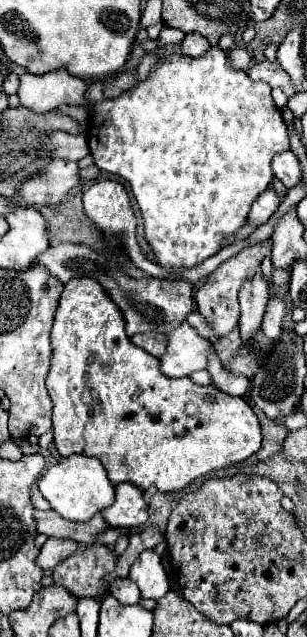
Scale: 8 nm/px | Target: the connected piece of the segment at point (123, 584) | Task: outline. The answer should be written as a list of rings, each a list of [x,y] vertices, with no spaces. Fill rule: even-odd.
[[[117,579],[117,581],[113,581],[113,585],[109,585],[109,593],[121,605],[137,605],[139,599],[141,599],[137,585],[133,585],[133,581],[129,581],[129,579]]]

